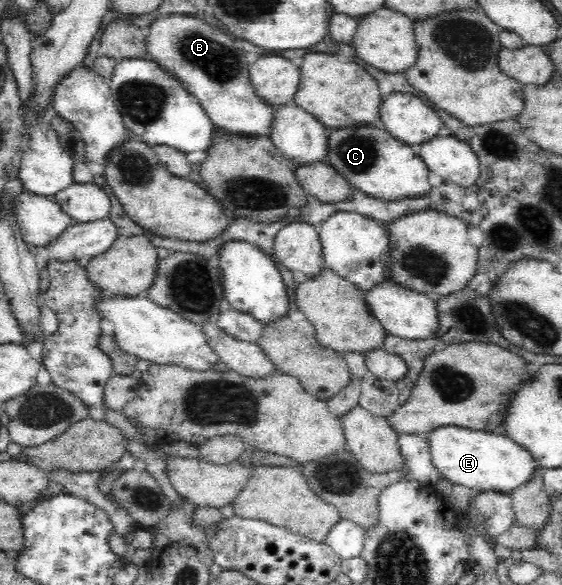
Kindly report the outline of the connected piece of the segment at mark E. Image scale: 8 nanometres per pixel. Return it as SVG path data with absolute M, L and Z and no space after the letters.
M437 426L431 433L425 436L431 454L433 467L453 485L459 485L471 489L474 493L485 493L494 491L495 493L509 493L527 483L539 468L530 452L524 450L519 443L507 435L488 433L483 430L471 430L458 426Z

